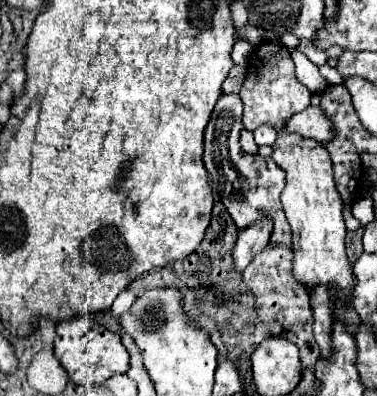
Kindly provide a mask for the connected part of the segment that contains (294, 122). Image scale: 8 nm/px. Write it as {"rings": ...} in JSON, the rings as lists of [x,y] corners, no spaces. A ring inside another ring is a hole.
{"rings":[[[306,107],[304,111],[292,115],[284,123],[284,131],[288,133],[298,133],[300,137],[310,137],[310,139],[332,139],[332,123],[324,115],[320,115],[318,107]]]}

